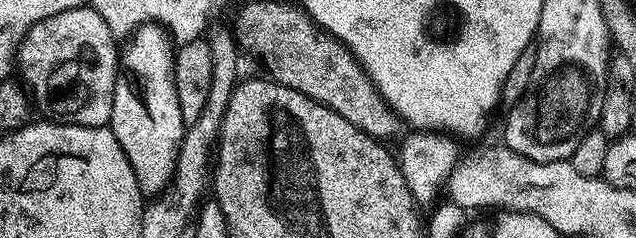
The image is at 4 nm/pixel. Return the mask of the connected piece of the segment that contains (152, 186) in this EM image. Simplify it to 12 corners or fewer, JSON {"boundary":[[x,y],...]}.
{"boundary":[[154,21],[120,51],[108,126],[143,196],[184,130],[175,48]]}

